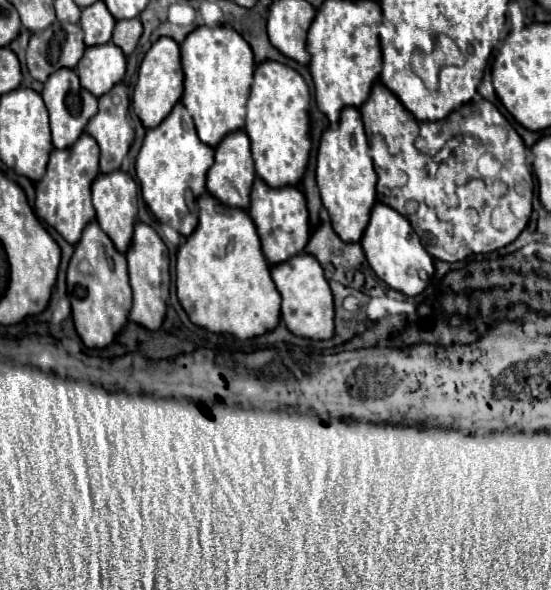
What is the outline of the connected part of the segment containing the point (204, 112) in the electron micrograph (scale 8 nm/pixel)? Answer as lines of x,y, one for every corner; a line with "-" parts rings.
197,27
181,43
185,93
181,103
193,117
199,139
211,147
237,129
245,127
245,103
253,83
255,59
247,41
231,27

